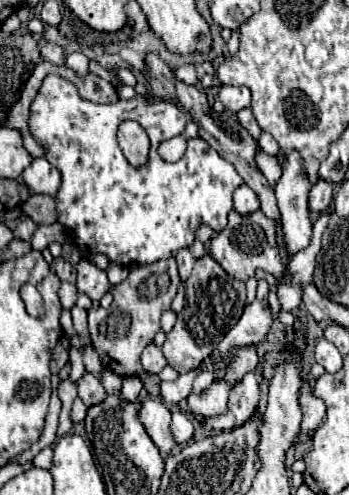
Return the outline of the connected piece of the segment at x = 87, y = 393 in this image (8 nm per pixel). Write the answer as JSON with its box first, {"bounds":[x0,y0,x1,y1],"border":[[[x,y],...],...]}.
{"bounds":[77,373,105,407],"border":[[[85,373],[81,377],[81,381],[77,383],[77,389],[79,389],[79,399],[87,405],[87,407],[93,407],[97,403],[103,403],[105,399],[105,389],[99,381],[99,377],[95,377],[93,373]]]}

